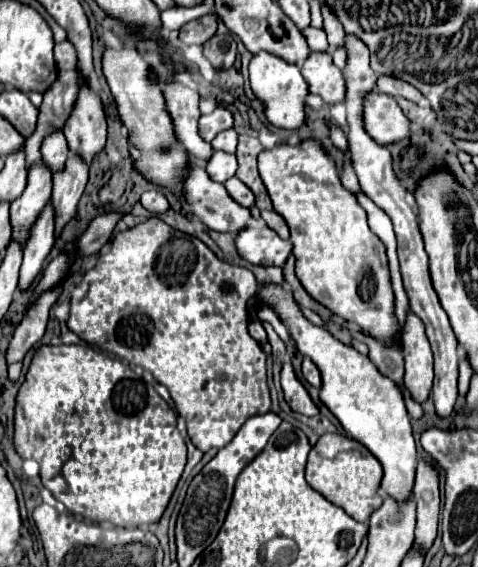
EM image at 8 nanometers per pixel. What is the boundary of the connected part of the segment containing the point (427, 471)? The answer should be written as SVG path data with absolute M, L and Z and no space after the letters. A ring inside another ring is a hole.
M418 461L418 467L416 467L414 501L416 501L416 509L418 509L414 547L428 551L436 539L440 493L438 493L438 473L432 465L428 465L424 461Z

